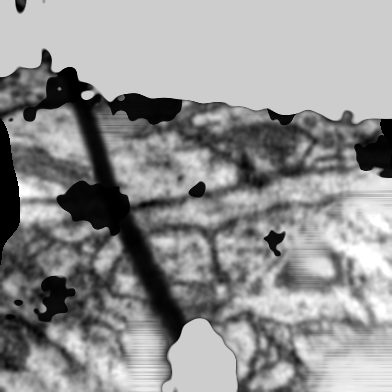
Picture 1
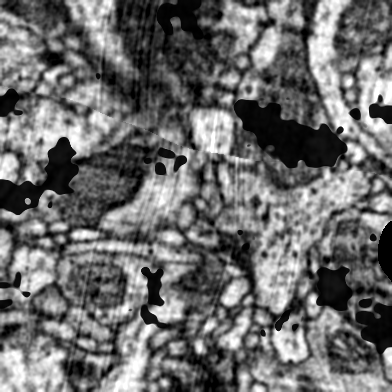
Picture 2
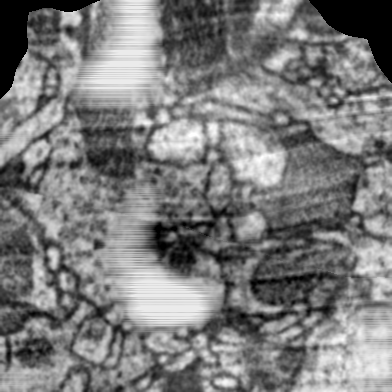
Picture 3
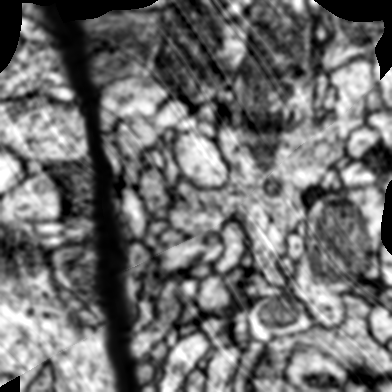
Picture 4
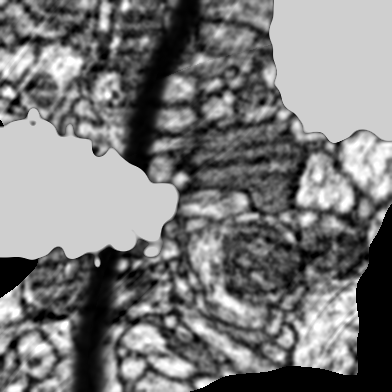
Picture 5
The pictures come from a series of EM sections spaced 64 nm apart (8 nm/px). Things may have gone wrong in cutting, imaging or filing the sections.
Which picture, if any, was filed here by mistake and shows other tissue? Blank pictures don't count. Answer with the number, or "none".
1

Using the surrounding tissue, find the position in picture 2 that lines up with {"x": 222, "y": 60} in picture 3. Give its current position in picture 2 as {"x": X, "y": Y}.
{"x": 161, "y": 56}

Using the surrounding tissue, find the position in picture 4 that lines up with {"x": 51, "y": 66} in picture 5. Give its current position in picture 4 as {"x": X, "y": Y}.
{"x": 363, "y": 80}

